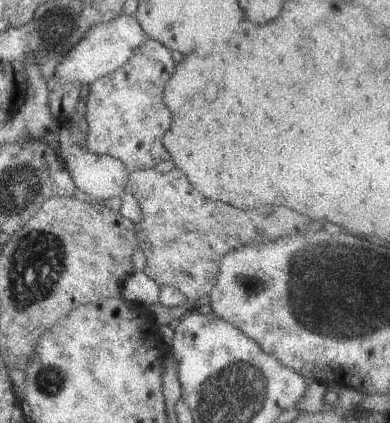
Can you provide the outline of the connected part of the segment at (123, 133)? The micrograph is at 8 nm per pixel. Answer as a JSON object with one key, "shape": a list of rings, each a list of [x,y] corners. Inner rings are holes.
{"shape":[[[147,37],[147,41],[138,47],[138,50],[134,51],[132,58],[117,71],[114,71],[111,75],[103,76],[97,81],[94,81],[89,85],[89,98],[87,100],[94,100],[94,109],[86,109],[86,123],[88,124],[89,131],[87,132],[87,149],[90,153],[98,156],[111,156],[112,158],[118,159],[125,171],[134,172],[139,170],[153,170],[157,163],[165,162],[171,160],[170,153],[163,147],[162,140],[166,136],[169,130],[174,125],[174,115],[171,110],[164,104],[163,92],[165,91],[165,86],[168,81],[173,77],[174,73],[174,61],[172,61],[170,50],[168,50],[164,45],[161,45],[158,41],[152,40]]]}

